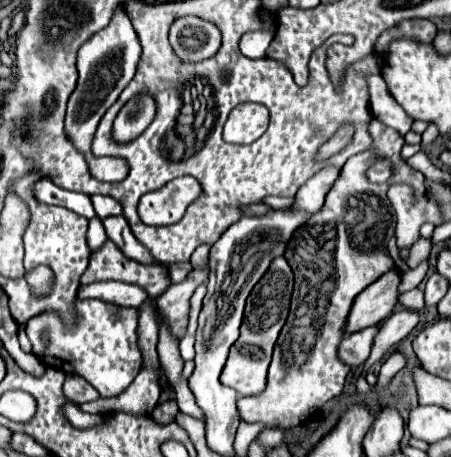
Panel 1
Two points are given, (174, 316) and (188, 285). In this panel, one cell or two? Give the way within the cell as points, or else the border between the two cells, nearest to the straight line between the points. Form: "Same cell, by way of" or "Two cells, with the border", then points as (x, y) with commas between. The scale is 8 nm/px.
Same cell, by way of (182, 302)

